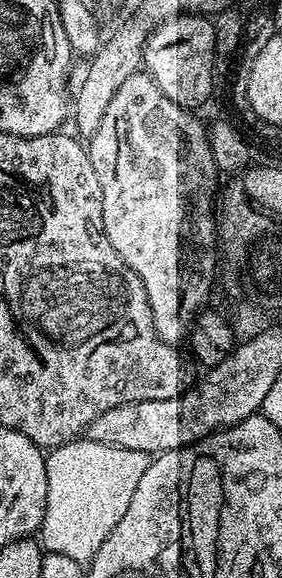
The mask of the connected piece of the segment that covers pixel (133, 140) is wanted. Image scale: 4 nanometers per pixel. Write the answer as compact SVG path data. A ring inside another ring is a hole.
M139 73L128 77L120 89L112 96L112 101L108 101L108 107L104 109L104 117L100 117L100 129L96 129L94 135L89 136L88 150L92 169L96 169L96 177L100 177L100 189L102 190L102 212L104 213L104 233L108 241L112 241L112 249L120 253L124 265L144 281L144 293L148 293L148 305L152 305L152 319L156 333L166 343L175 345L181 344L189 336L190 329L194 321L194 316L203 310L206 298L210 295L210 286L214 283L214 262L217 264L220 259L216 250L216 196L219 194L218 178L220 172L213 160L212 149L210 148L210 136L208 127L197 119L193 110L181 107L176 101L164 97L160 85L150 75Z

